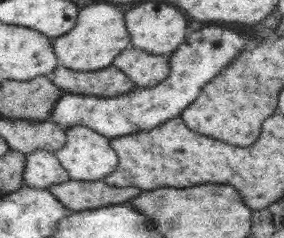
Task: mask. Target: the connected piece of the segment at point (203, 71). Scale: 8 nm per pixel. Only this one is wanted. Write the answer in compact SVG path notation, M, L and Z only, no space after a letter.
M211 24L195 33L188 33L185 41L170 54L170 74L161 83L153 87L135 86L124 95L112 97L64 93L56 101L49 119L64 132L70 127L85 125L108 138L153 129L177 117L187 105L191 105L201 93L203 85L223 71L233 57L241 55L250 41L249 33Z

